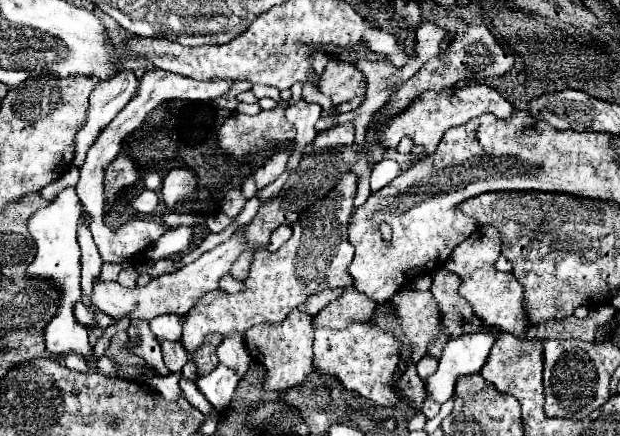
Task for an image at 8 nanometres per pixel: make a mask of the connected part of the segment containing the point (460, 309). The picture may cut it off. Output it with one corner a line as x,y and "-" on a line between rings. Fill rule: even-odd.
438,269
438,273
434,273
434,281
432,281
430,291
440,305
442,337
438,337
436,341
432,341
428,345
428,353
432,357
440,357
442,347
452,337
460,337
460,335
466,335
466,333
476,333
476,331
482,331
486,327
474,315
472,307
458,295
458,285
460,285
460,279
454,273
450,273
446,269

